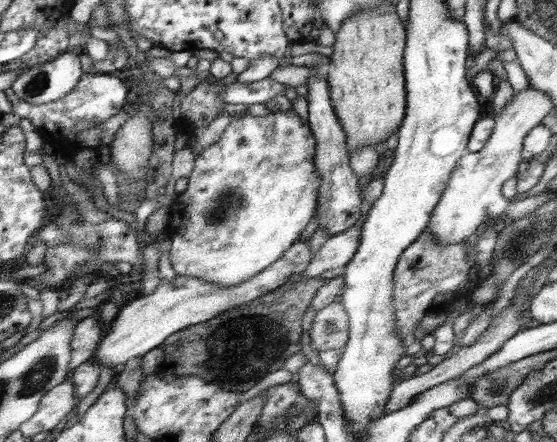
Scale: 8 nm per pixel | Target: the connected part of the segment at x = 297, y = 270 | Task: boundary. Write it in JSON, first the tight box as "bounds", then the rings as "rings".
{"bounds":[93,239,312,371],"rings":[[[302,239],[288,250],[279,262],[275,262],[255,278],[234,287],[224,288],[196,277],[177,276],[172,281],[162,280],[153,293],[146,296],[136,295],[119,309],[114,321],[104,328],[104,335],[93,356],[94,360],[100,364],[100,369],[109,367],[118,371],[129,359],[142,357],[151,349],[159,347],[166,337],[202,321],[208,321],[230,307],[238,307],[242,303],[254,301],[260,295],[264,296],[283,285],[286,286],[290,275],[302,275],[307,270],[312,255],[309,239]]]}

